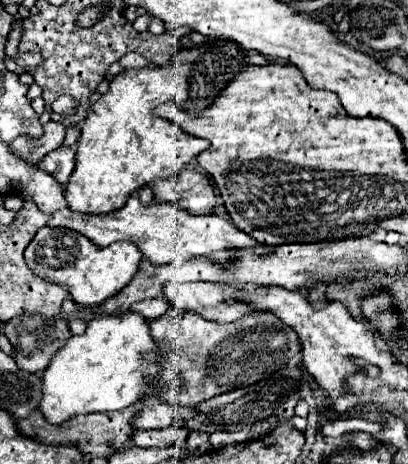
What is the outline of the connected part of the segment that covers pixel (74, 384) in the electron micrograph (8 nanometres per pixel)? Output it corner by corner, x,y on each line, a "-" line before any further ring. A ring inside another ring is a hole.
127,312
123,316
91,320
83,336
71,336
43,370
39,412
49,424
57,426
79,414
123,410
135,404
161,368
161,364
143,360
143,352
157,352
157,346
149,334
147,320
141,314

